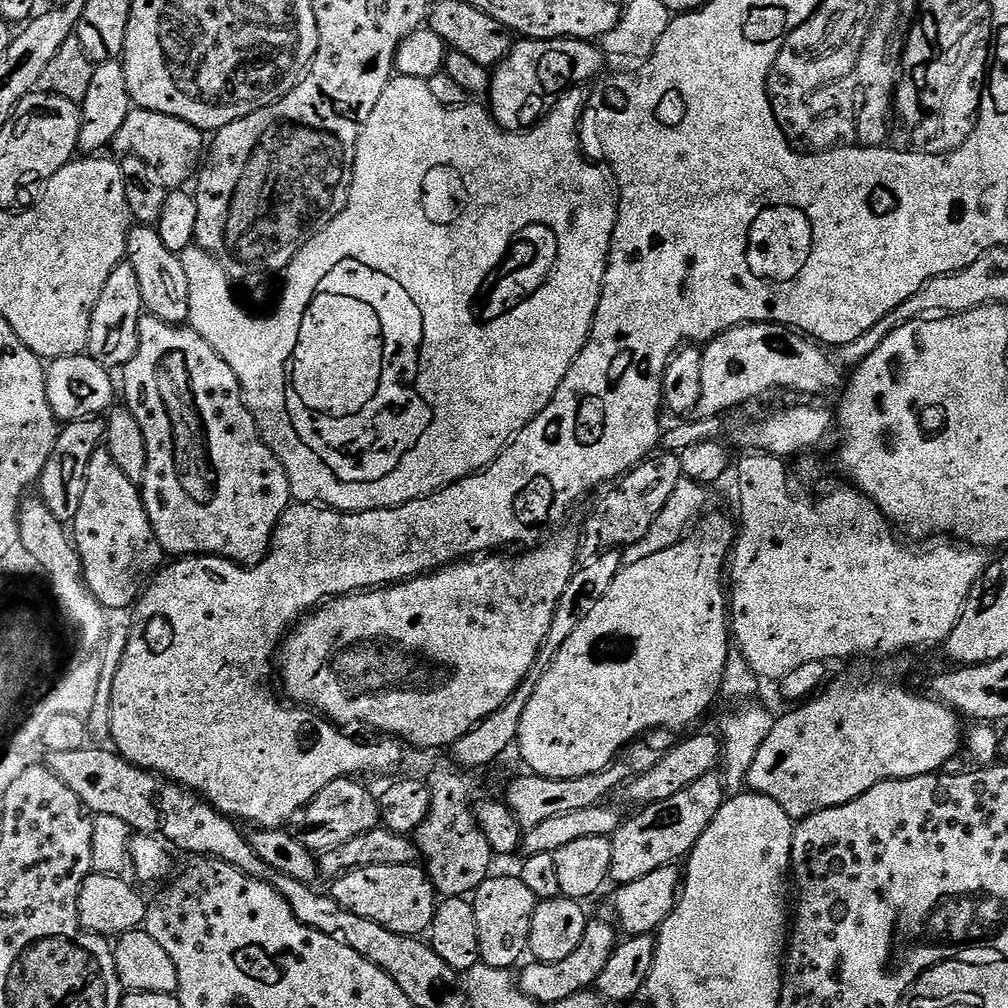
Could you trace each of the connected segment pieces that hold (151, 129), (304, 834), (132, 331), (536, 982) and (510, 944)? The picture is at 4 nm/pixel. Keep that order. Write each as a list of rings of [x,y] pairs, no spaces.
[[[133,107],[126,122],[122,122],[118,130],[114,148],[117,148],[120,154],[142,158],[142,162],[146,162],[146,166],[154,172],[156,178],[173,190],[181,189],[185,185],[184,182],[188,178],[190,180],[195,173],[204,152],[206,140],[203,138],[205,139],[199,129],[182,119]]]
[[[341,778],[330,782],[315,796],[305,808],[292,815],[290,831],[314,854],[334,850],[342,842],[356,838],[358,834],[366,834],[366,830],[381,827],[379,799],[361,781],[356,778]]]
[[[121,262],[110,274],[110,278],[106,278],[106,286],[102,286],[102,294],[94,306],[94,314],[90,318],[87,355],[109,370],[128,364],[138,350],[138,322],[144,311],[134,266]]]
[[[596,918],[589,919],[586,934],[582,934],[582,942],[578,942],[578,950],[574,950],[574,954],[569,954],[567,958],[562,958],[562,962],[525,963],[518,972],[518,983],[522,991],[546,1006],[579,992],[589,991],[602,974],[602,970],[606,970],[606,962],[610,962],[610,954],[618,943],[617,929],[609,924]]]
[[[489,875],[488,879],[481,882],[474,893],[480,958],[491,968],[512,970],[525,959],[523,956],[526,956],[528,952],[530,922],[538,901],[536,895],[526,887],[526,882],[520,880],[519,875],[496,875]]]

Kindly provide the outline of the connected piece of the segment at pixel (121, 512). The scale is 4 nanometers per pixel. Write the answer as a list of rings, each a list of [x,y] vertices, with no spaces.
[[[107,447],[97,448],[90,458],[90,466],[86,466],[86,490],[82,490],[82,506],[78,506],[74,527],[76,553],[80,556],[84,585],[87,586],[90,595],[105,610],[131,609],[140,599],[141,592],[154,573],[165,563],[166,553],[160,547],[144,509],[141,489],[134,482],[130,482],[130,478],[126,478],[122,470],[118,470],[118,465],[114,463],[114,458],[110,458]]]

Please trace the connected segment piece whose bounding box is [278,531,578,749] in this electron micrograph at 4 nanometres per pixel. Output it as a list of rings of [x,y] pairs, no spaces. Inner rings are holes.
[[[560,532],[553,540],[545,539],[539,546],[529,547],[521,556],[508,556],[512,554],[481,554],[475,558],[465,558],[455,564],[449,564],[442,568],[437,568],[434,572],[429,572],[423,576],[413,576],[411,580],[402,580],[399,584],[390,584],[382,588],[374,588],[362,592],[354,592],[350,596],[338,596],[329,599],[327,602],[319,605],[315,610],[303,615],[296,621],[294,627],[284,637],[278,649],[278,661],[280,660],[280,668],[278,664],[278,676],[280,672],[280,680],[284,683],[284,688],[288,691],[287,699],[295,702],[297,705],[305,708],[311,708],[320,713],[321,716],[332,721],[337,726],[348,726],[344,724],[369,724],[372,728],[377,728],[377,733],[383,734],[388,738],[395,738],[405,745],[413,744],[416,748],[444,748],[447,749],[454,742],[458,742],[458,738],[462,738],[469,730],[475,728],[476,725],[483,722],[490,714],[494,714],[494,710],[502,707],[509,698],[514,694],[516,687],[521,684],[527,677],[530,669],[535,668],[536,659],[540,653],[542,642],[546,638],[546,634],[550,634],[550,622],[554,618],[554,610],[558,606],[558,598],[562,598],[562,593],[566,591],[566,586],[570,586],[570,578],[575,574],[578,567],[578,536],[573,532]]]

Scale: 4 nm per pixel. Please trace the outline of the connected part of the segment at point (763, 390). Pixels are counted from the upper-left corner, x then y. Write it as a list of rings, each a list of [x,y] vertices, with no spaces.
[[[739,324],[707,341],[702,351],[702,396],[695,411],[702,420],[723,417],[731,408],[756,400],[775,388],[816,396],[841,387],[841,365],[829,353],[827,356],[819,343],[784,324]]]

